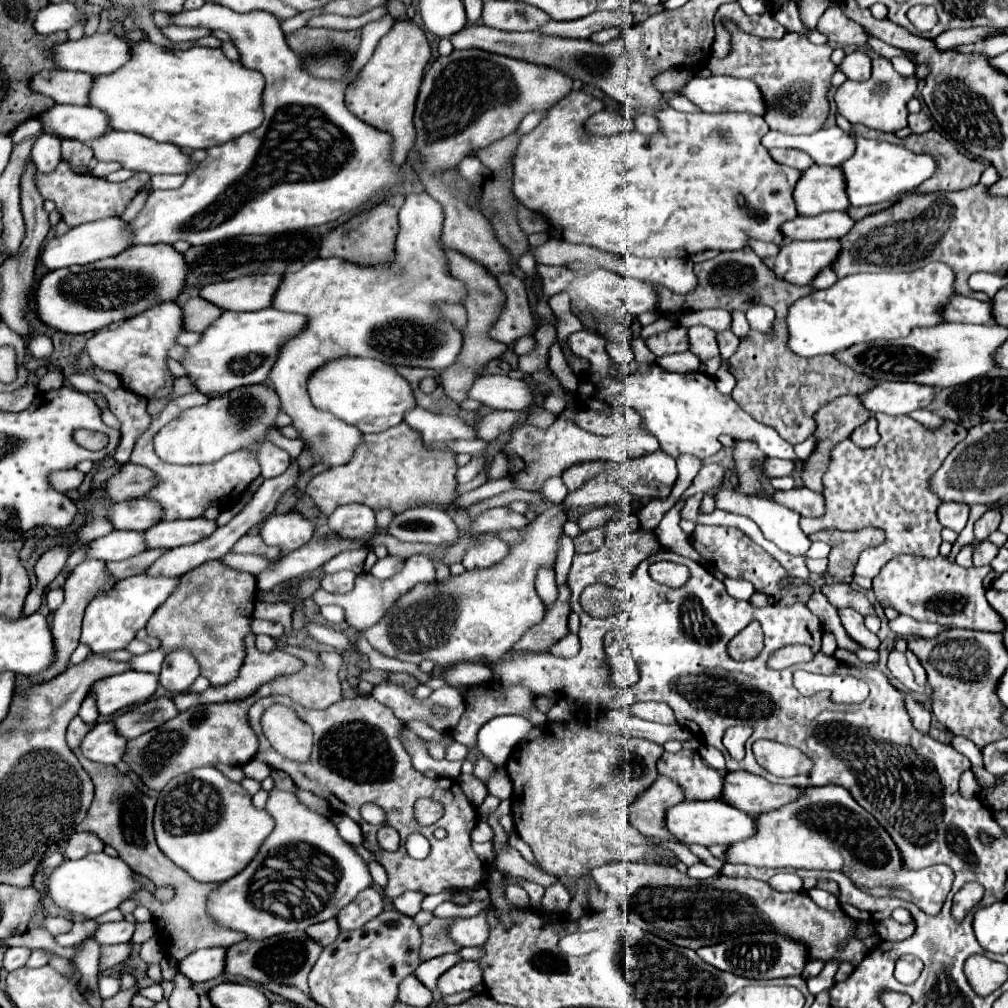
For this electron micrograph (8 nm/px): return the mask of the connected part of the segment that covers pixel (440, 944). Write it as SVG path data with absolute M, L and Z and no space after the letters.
M434 918L426 926L420 928L422 932L422 948L420 960L430 960L448 952L458 952L460 946L448 936L448 928L452 926L454 918Z

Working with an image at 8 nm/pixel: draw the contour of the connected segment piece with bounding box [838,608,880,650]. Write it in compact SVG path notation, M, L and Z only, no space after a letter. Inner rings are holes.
M840 608L838 610L838 616L842 620L842 626L850 634L850 638L854 638L858 644L862 644L864 648L872 648L872 650L876 650L880 646L878 636L872 634L864 626L864 616L860 612L856 612L854 608Z

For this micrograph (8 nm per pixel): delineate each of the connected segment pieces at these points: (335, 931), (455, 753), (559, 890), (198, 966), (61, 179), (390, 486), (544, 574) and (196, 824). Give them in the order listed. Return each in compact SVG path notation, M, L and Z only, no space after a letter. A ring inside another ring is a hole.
M334 918L334 920L326 920L326 922L312 924L312 926L306 928L306 932L308 932L314 940L318 940L318 944L328 946L328 944L332 944L332 942L336 940L336 936L340 934L340 928L338 928L338 922L336 922L336 918Z
M452 742L452 744L448 746L448 750L446 750L445 758L447 760L464 760L466 754L468 754L468 750L466 750L464 744L460 744L460 742Z
M554 882L552 886L548 886L546 894L542 898L542 906L550 912L552 910L567 910L569 902L569 892L560 882Z
M204 948L196 950L184 962L180 962L178 970L192 982L208 982L224 974L224 964L226 964L226 948Z
M62 160L54 172L48 172L48 174L36 172L34 180L36 180L36 188L38 188L40 196L44 200L52 200L56 204L56 210L62 216L62 220L72 228L72 226L78 226L88 220L92 222L92 220L100 220L100 218L108 218L108 216L122 216L124 210L128 208L128 204L134 200L134 196L150 182L150 174L138 172L132 178L128 178L126 182L112 184L112 182L106 182L104 178L96 178L90 174L76 174L70 170L68 162Z
M402 422L380 434L364 434L364 440L354 450L350 462L314 476L306 492L326 516L330 516L338 506L352 502L366 504L374 512L388 508L394 514L416 506L454 510L454 500L458 498L456 470L458 464L454 452L424 448L420 434Z
M540 568L540 572L536 574L536 592L542 598L544 604L552 604L552 600L556 598L556 574L554 568Z
M208 766L176 776L160 792L154 830L160 850L192 878L200 882L224 882L252 862L268 832L274 830L274 818L266 810L254 808L252 796L240 784Z

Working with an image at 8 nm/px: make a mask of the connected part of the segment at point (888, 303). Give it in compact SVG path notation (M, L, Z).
M930 262L914 272L854 274L838 280L828 290L800 298L788 310L792 352L804 358L846 350L858 342L904 338L918 326L944 322L944 308L954 290L954 272L944 262Z

